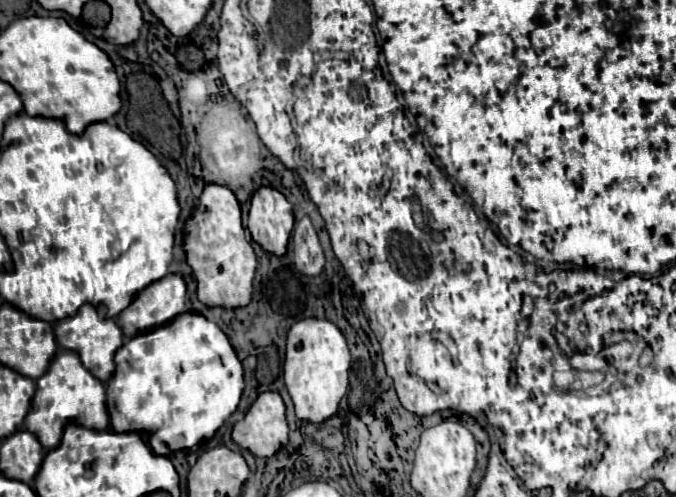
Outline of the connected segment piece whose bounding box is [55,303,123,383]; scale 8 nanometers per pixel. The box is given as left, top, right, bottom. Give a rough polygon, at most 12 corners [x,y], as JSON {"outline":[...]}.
{"outline":[[85,303],[55,325],[57,345],[101,383],[115,371],[121,329]]}

